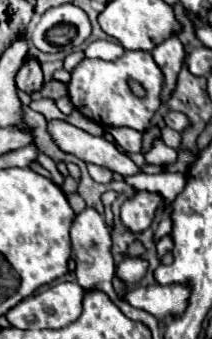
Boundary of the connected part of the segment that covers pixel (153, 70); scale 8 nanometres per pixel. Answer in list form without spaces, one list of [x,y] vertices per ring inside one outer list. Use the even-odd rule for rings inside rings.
[[[125,51],[123,57],[115,61],[83,59],[71,73],[71,83],[69,83],[71,101],[83,115],[87,115],[89,119],[101,125],[109,127],[125,125],[137,131],[147,129],[149,119],[159,109],[161,91],[163,91],[163,73],[159,71],[159,65],[153,61],[153,57],[147,51]],[[129,77],[145,87],[147,95],[143,99],[133,97],[131,89],[127,87]]]

